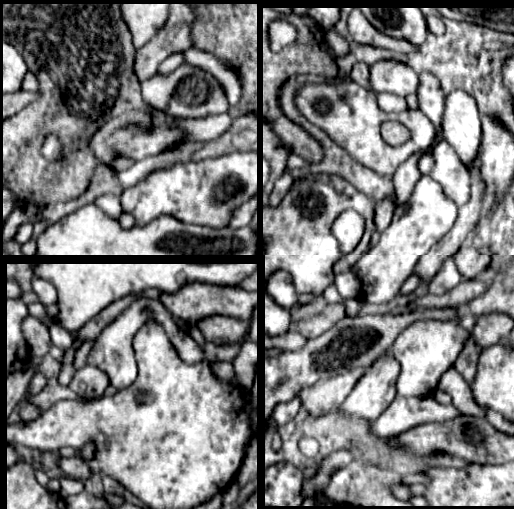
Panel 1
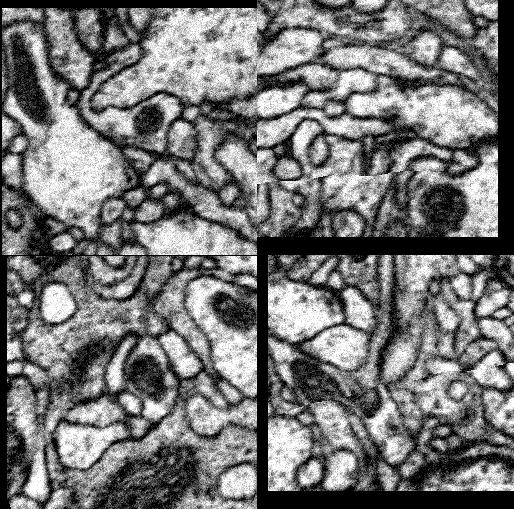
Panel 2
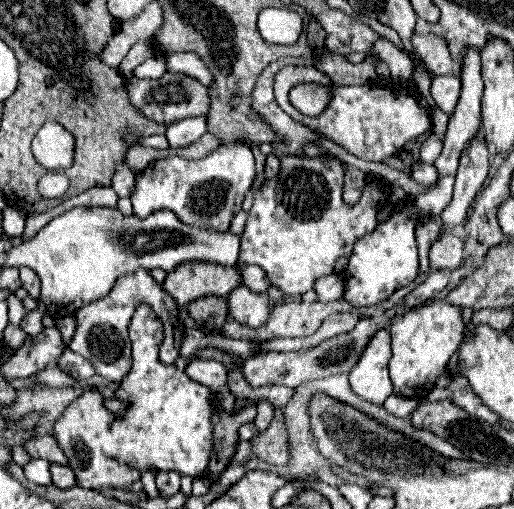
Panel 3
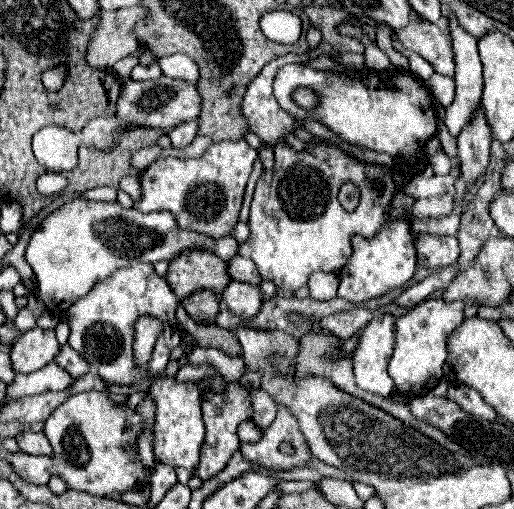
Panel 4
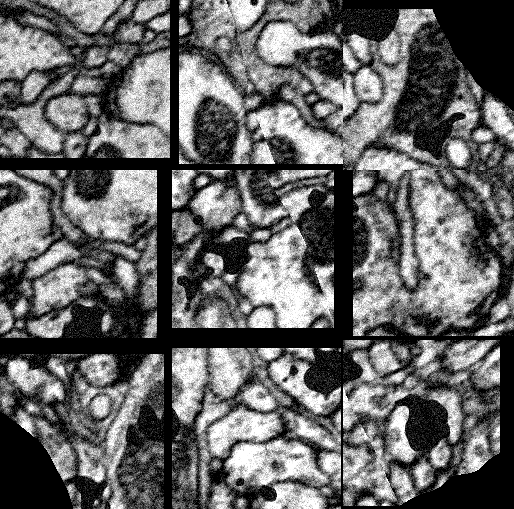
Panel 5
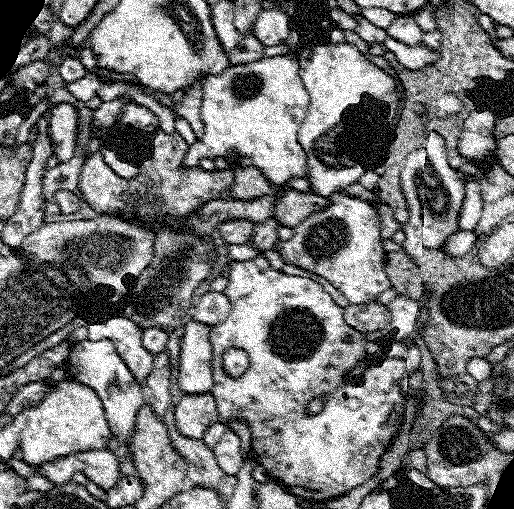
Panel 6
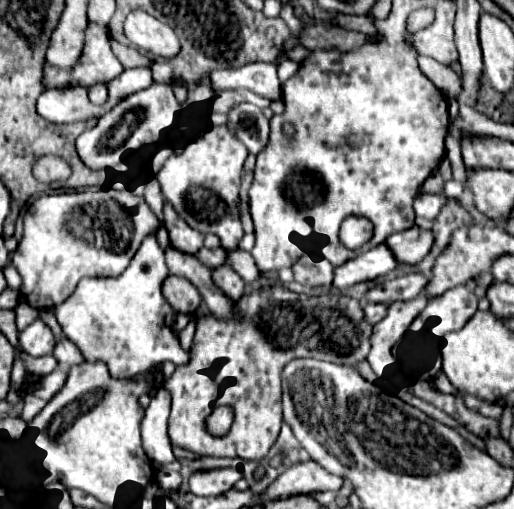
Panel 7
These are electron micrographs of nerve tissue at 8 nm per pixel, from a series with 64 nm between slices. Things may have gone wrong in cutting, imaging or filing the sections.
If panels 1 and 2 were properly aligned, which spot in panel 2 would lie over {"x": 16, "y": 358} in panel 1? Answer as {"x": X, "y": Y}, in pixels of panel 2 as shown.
{"x": 182, "y": 213}

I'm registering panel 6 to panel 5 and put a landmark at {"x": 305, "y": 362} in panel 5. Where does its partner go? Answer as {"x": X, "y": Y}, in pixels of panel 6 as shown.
{"x": 211, "y": 350}

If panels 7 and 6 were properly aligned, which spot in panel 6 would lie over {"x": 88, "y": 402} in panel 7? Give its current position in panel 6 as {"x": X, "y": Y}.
{"x": 196, "y": 49}

